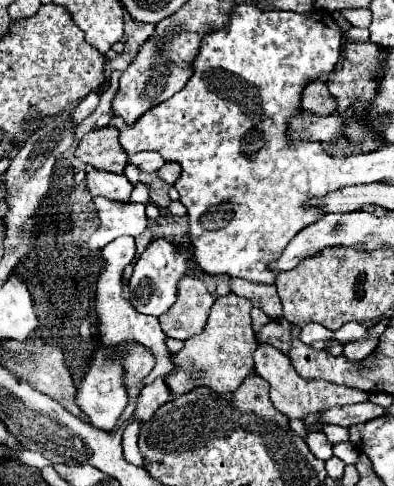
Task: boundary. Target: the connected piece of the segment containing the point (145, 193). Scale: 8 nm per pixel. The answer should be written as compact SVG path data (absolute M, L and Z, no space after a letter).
M138 183L132 191L129 202L142 204L148 203L150 200L149 191L149 186L144 185L142 183Z

